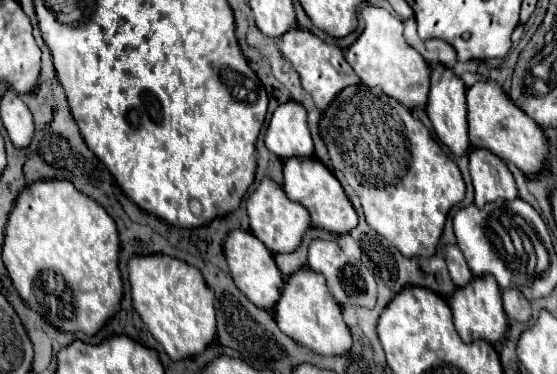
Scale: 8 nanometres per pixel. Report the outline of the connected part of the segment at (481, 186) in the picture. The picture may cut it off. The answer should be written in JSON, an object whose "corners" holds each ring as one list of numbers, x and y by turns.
{"corners":[[488,149,470,151,470,175,474,183,474,203,484,207,486,203,504,199,514,201,518,197,516,181,506,163]]}

